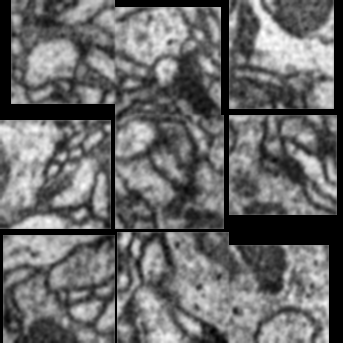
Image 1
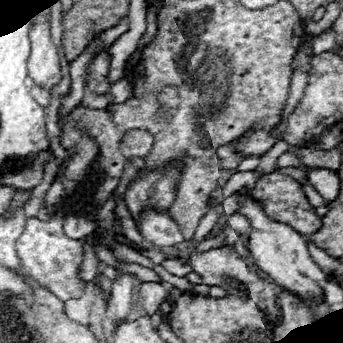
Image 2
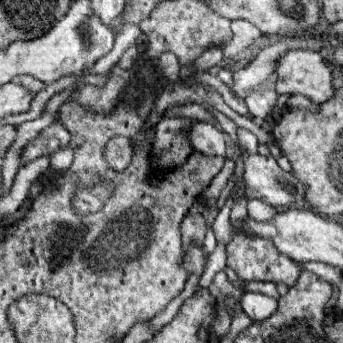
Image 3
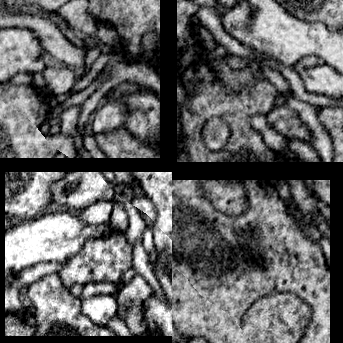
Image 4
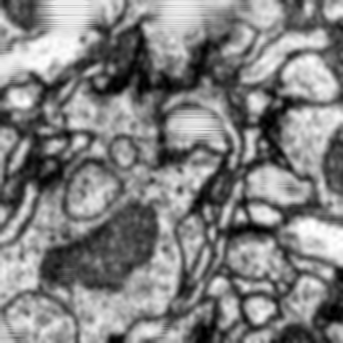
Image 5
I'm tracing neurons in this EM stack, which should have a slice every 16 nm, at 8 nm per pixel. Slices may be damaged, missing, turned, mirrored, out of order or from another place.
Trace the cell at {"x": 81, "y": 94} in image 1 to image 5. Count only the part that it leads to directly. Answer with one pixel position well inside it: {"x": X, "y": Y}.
{"x": 256, "y": 102}

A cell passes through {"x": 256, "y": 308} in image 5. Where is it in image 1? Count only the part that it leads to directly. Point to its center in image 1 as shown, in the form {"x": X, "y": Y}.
{"x": 86, "y": 312}

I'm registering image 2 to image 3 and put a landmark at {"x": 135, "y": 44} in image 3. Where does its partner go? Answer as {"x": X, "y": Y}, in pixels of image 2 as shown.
{"x": 45, "y": 205}

